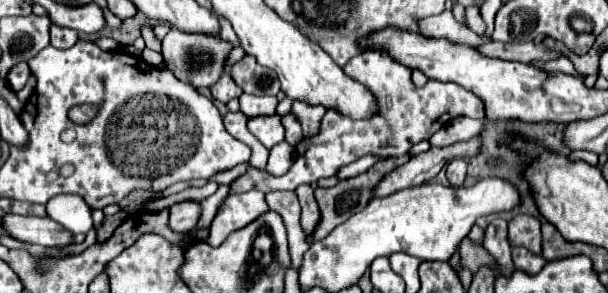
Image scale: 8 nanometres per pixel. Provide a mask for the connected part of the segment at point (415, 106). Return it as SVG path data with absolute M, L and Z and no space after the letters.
M361 52L357 56L353 56L345 68L343 68L353 80L365 84L375 96L377 102L381 104L381 114L377 118L371 120L361 120L361 122L353 122L349 118L341 118L341 114L333 114L333 110L327 110L327 114L321 120L321 130L317 136L303 140L297 148L303 150L303 154L299 152L295 164L291 166L291 170L285 176L271 176L265 170L257 170L257 168L249 168L243 176L239 176L231 186L231 194L241 190L261 190L261 192L273 192L273 190L295 190L299 184L313 184L319 178L327 178L327 176L335 176L335 172L345 166L351 164L367 154L375 154L379 158L389 158L389 156L405 156L411 152L411 148L415 144L419 144L421 140L429 140L437 130L441 130L449 120L459 118L459 116L469 116L469 118L485 118L485 106L481 102L481 98L477 98L473 92L453 84L453 82L437 82L437 80L429 80L423 88L415 88L415 84L411 82L411 70L407 66L401 66L399 62L393 62L387 54L381 52Z

